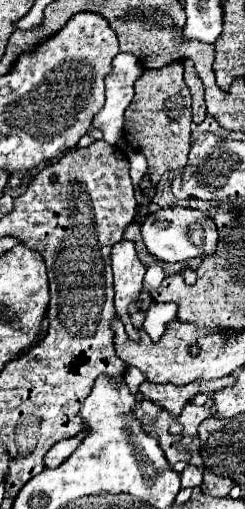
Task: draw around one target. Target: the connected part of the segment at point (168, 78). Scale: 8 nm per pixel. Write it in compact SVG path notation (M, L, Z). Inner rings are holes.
M173 61L161 69L143 71L135 81L135 97L125 111L123 139L133 151L147 157L145 177L157 187L161 175L171 169L183 169L191 147L191 95L183 81L183 65Z

